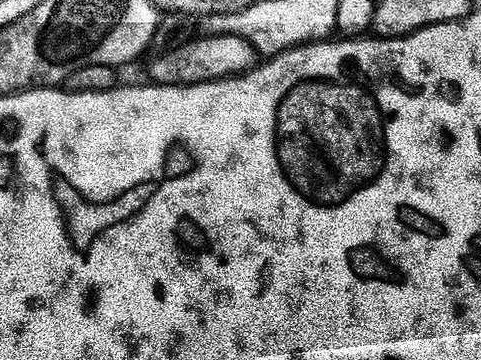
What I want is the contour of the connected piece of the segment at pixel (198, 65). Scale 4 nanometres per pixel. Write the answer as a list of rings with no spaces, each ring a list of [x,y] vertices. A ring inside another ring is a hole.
[[[219,35],[205,39],[189,38],[189,43],[165,53],[152,65],[153,84],[162,87],[193,87],[203,83],[217,83],[219,79],[234,79],[237,75],[247,75],[257,66],[258,56],[254,45],[248,39],[233,35]]]

